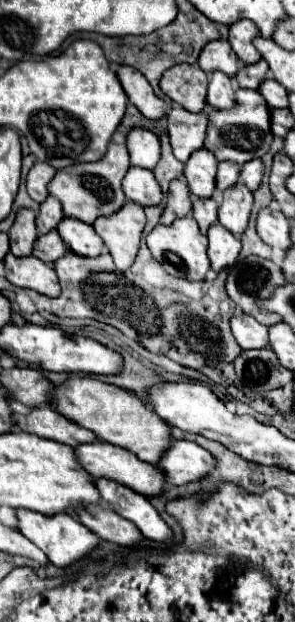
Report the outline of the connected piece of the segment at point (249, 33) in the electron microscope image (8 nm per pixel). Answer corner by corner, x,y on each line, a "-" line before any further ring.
238,21
238,25
230,27
228,43
232,45
234,53
238,55
238,59
244,65
252,65
258,59
262,59
260,53
256,51
256,47
252,45
254,37
258,37
258,27
252,21

